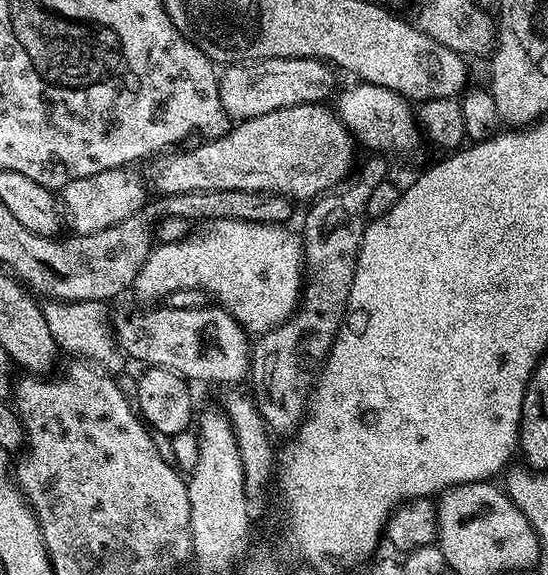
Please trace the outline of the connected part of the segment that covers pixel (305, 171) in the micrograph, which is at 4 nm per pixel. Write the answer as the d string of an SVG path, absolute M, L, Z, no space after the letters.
M305 103L295 107L276 109L260 117L235 122L230 132L219 139L206 139L199 147L190 147L179 155L167 154L163 163L158 163L148 175L151 188L158 190L159 196L192 193L193 191L223 191L224 189L244 189L245 191L275 191L291 200L313 201L319 195L346 182L355 170L354 147L356 140L350 130L343 125L333 110L322 103Z

